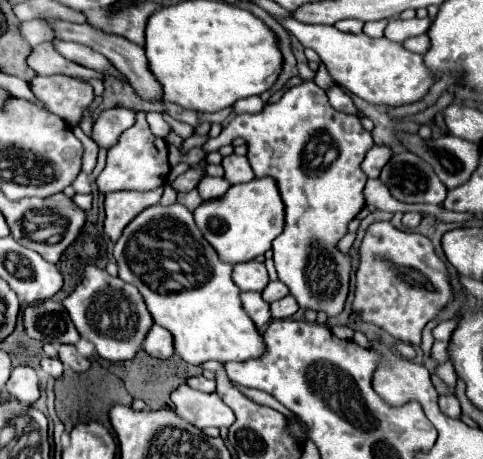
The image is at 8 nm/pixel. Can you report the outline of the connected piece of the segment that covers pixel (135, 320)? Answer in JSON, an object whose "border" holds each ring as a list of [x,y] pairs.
{"border":[[[88,266],[82,284],[62,302],[80,336],[96,346],[100,358],[108,362],[126,362],[136,356],[154,320],[134,284],[110,276],[106,270]]]}

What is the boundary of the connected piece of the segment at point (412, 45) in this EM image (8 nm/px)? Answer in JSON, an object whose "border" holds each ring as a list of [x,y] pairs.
{"border":[[[426,34],[414,36],[414,38],[408,38],[404,42],[404,48],[408,48],[410,52],[416,52],[416,54],[426,54],[426,50],[430,48],[430,40],[428,40]]]}

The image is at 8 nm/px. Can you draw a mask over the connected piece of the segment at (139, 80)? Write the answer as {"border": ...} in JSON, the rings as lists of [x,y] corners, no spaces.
{"border":[[[48,20],[56,32],[56,38],[62,38],[66,42],[78,42],[78,44],[84,44],[84,46],[90,46],[94,48],[96,52],[104,54],[108,60],[112,60],[112,64],[130,80],[134,92],[146,100],[146,102],[162,102],[162,88],[160,88],[160,82],[152,76],[150,68],[148,68],[148,60],[144,56],[144,48],[128,42],[126,38],[120,38],[120,36],[112,36],[112,34],[104,34],[102,30],[98,28],[92,28],[88,24],[74,24],[74,22],[64,22],[64,20]]]}

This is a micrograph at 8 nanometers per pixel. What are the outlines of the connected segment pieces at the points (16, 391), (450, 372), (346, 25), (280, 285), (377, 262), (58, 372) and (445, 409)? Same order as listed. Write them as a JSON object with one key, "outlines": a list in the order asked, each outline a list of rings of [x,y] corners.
{"outlines":[[[[16,366],[6,384],[8,394],[24,406],[32,406],[40,398],[38,374],[30,366]]],[[[446,361],[445,363],[439,365],[436,368],[435,374],[451,389],[455,389],[457,375],[451,361]]],[[[340,20],[340,22],[336,22],[334,26],[336,26],[338,30],[342,30],[342,32],[360,34],[360,32],[362,32],[362,26],[364,26],[364,22],[360,22],[360,20]]],[[[270,282],[264,290],[262,290],[262,298],[268,302],[276,302],[284,296],[288,296],[288,286],[284,286],[284,282]]],[[[376,222],[366,230],[366,236],[360,246],[360,266],[356,274],[356,294],[352,308],[360,312],[364,322],[376,324],[384,328],[396,340],[420,346],[422,342],[422,328],[434,320],[452,300],[452,284],[448,276],[446,262],[436,254],[432,242],[414,232],[396,230],[390,222]]],[[[42,358],[40,366],[46,374],[50,374],[55,379],[60,378],[63,373],[63,364],[58,358]]],[[[455,395],[440,396],[438,405],[441,411],[451,418],[459,418],[462,414],[459,400]]]]}

